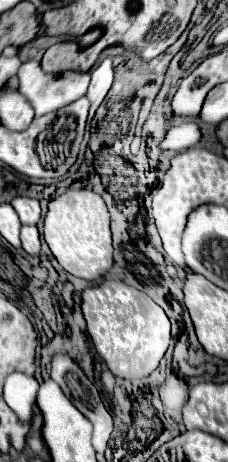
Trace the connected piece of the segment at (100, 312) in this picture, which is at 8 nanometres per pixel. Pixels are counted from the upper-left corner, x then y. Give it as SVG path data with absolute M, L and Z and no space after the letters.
M105 280L99 286L83 290L81 300L83 300L81 302L83 316L87 320L87 330L89 330L89 336L93 340L93 346L95 346L97 354L105 360L107 368L115 376L127 378L127 380L143 378L143 376L149 376L159 366L159 362L165 356L165 352L169 348L169 342L171 342L171 322L169 322L167 314L163 312L163 308L153 298L149 298L141 290L129 286L121 280Z

